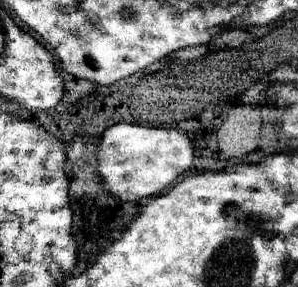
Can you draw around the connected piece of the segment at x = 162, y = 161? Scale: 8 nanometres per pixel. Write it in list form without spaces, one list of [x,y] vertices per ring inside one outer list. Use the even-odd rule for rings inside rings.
[[[117,123],[107,127],[97,149],[97,163],[103,187],[111,195],[127,203],[135,203],[161,193],[191,167],[193,157],[193,145],[183,131],[129,123]]]

